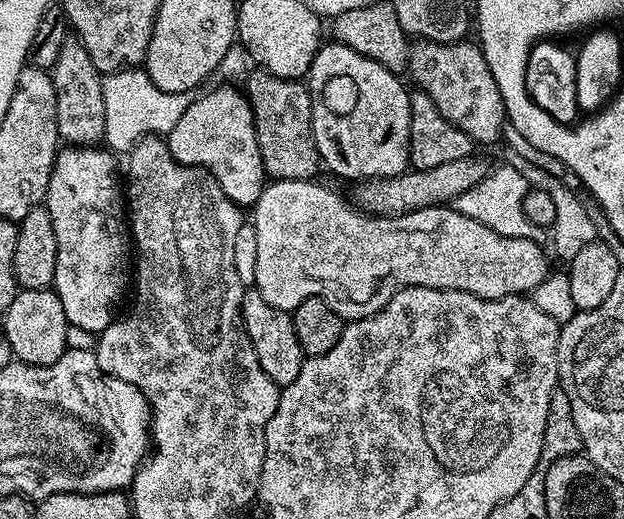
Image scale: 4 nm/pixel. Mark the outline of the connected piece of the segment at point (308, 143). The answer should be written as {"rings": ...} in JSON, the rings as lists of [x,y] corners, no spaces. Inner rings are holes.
{"rings":[[[260,69],[251,70],[243,85],[249,108],[253,111],[253,124],[266,176],[270,180],[313,179],[322,162],[313,136],[313,102],[308,86],[295,79],[275,77]]]}

